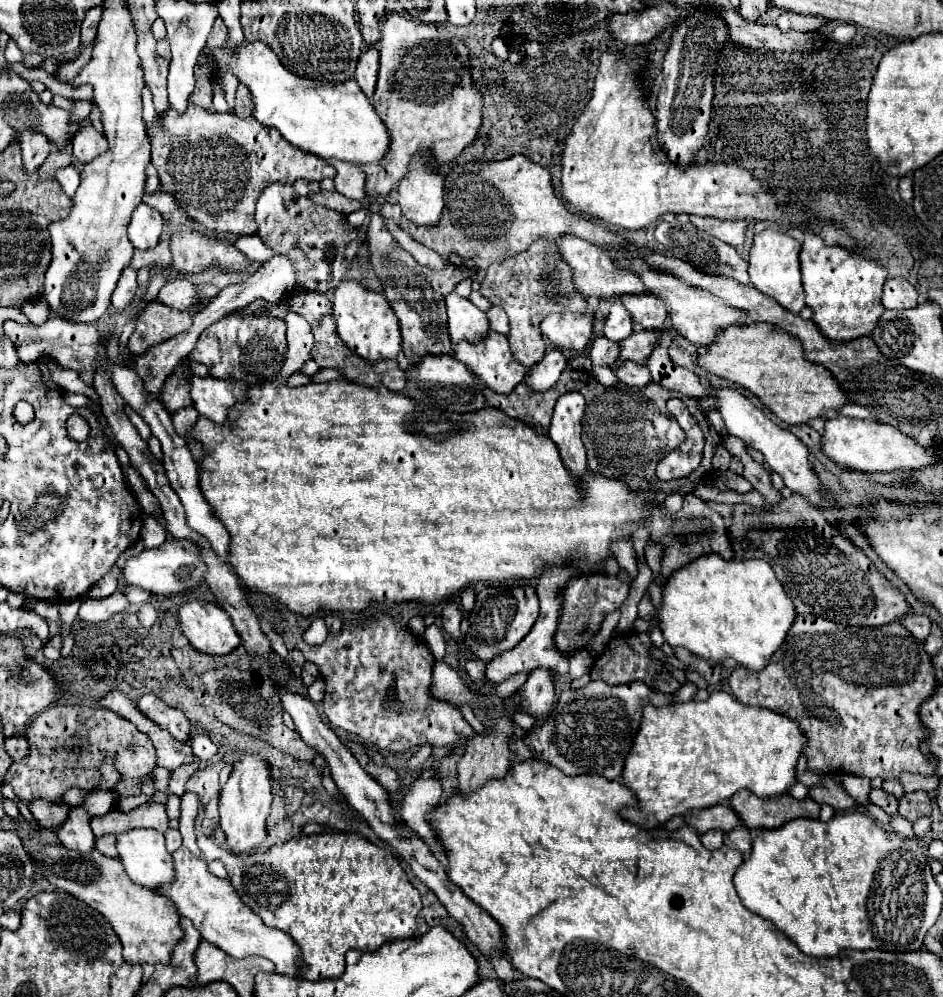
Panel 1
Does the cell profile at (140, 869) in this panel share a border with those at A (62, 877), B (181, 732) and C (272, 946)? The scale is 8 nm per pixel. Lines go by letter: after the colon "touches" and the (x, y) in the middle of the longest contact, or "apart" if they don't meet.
A: touches (132, 880)
B: apart
C: touches (174, 873)

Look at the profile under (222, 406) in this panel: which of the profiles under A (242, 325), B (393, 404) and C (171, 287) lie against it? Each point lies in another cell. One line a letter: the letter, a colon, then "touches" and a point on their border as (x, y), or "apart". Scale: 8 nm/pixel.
A: touches (230, 378)
B: touches (228, 410)
C: apart

